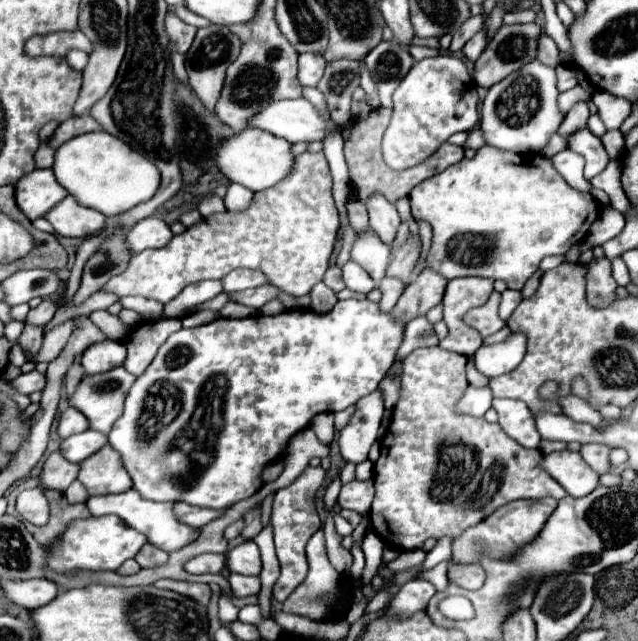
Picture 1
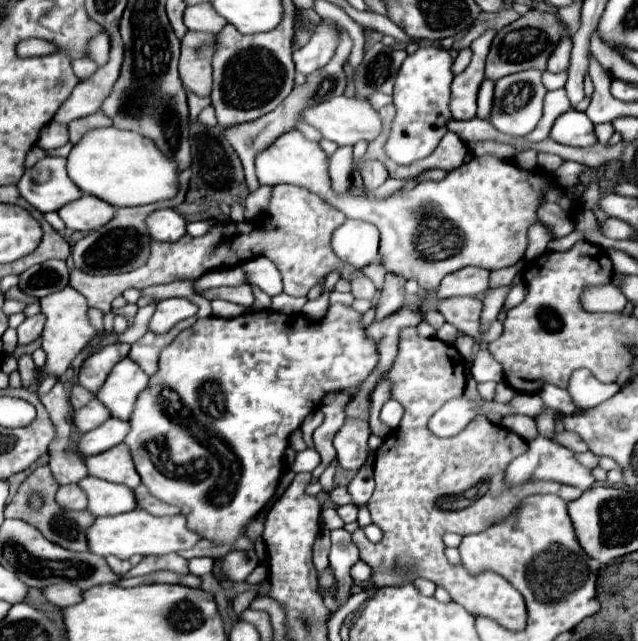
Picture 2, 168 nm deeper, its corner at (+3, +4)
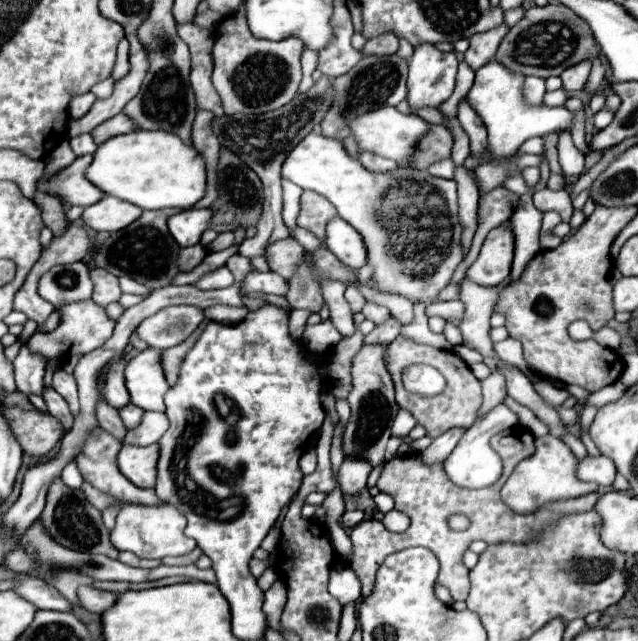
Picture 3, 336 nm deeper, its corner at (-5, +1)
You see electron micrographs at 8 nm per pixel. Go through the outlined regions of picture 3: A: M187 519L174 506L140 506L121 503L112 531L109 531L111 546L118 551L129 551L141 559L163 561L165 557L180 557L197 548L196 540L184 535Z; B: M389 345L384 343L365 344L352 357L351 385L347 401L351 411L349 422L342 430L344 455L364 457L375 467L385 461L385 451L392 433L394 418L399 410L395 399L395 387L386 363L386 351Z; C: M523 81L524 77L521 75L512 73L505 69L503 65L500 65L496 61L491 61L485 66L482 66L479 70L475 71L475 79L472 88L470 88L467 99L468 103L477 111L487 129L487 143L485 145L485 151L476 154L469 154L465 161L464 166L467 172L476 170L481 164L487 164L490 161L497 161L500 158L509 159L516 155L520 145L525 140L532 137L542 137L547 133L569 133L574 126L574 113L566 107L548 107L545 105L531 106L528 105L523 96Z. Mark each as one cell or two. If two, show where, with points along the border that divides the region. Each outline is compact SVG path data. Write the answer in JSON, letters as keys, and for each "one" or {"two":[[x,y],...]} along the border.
{"A":"one","B":"one","C":"one"}

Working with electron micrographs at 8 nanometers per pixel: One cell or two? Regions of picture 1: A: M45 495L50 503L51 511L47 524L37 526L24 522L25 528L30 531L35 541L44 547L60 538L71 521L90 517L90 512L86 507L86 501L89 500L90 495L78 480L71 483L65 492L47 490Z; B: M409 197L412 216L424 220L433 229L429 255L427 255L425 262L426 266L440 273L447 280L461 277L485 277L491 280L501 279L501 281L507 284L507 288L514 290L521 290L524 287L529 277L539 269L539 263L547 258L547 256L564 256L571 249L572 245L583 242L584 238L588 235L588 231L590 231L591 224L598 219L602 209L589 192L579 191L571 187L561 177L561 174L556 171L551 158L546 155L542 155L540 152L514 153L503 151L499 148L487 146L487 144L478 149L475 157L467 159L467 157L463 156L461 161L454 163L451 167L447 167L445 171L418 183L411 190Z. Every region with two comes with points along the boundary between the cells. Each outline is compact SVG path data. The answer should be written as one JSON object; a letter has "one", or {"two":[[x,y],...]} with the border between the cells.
{"A":{"two":[[64,492],[64,496],[71,503],[83,502],[85,504]]},"B":"one"}

